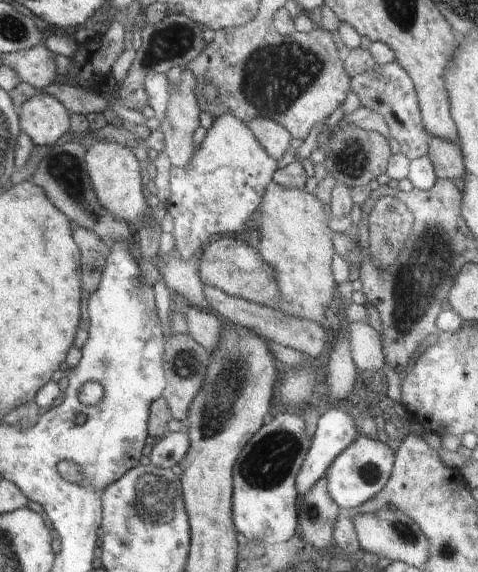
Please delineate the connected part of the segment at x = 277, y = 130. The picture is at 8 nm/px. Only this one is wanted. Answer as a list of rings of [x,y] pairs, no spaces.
[[[264,117],[253,118],[250,128],[257,141],[273,158],[280,159],[283,153],[290,147],[291,134],[279,122]]]

